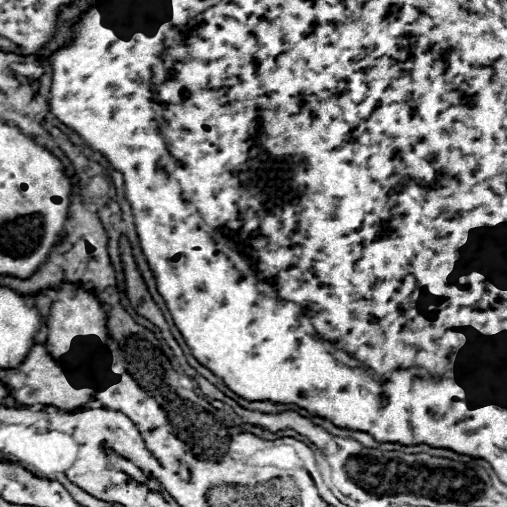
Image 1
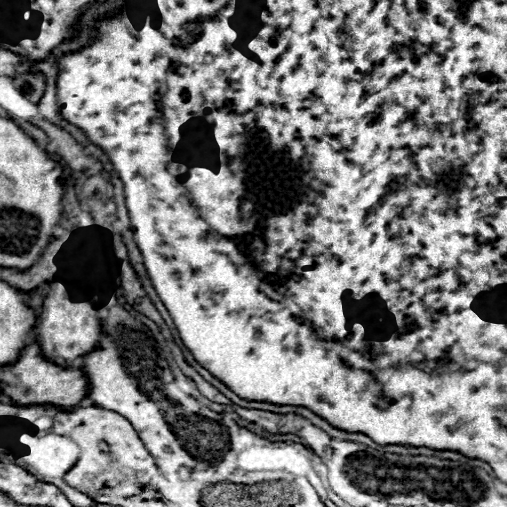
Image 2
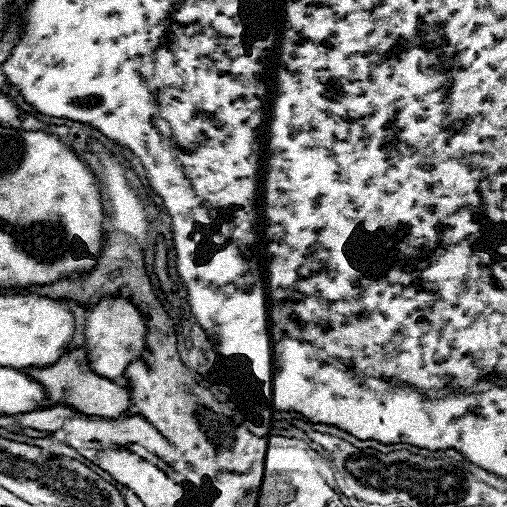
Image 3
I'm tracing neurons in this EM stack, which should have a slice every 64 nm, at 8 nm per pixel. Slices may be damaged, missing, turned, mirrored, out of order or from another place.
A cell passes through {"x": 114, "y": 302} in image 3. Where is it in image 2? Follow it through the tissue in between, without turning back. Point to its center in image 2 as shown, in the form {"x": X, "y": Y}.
{"x": 68, "y": 327}

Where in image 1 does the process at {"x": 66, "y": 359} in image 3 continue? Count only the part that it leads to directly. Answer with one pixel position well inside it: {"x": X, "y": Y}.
{"x": 45, "y": 383}

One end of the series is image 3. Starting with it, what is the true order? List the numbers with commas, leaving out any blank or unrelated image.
3, 1, 2

